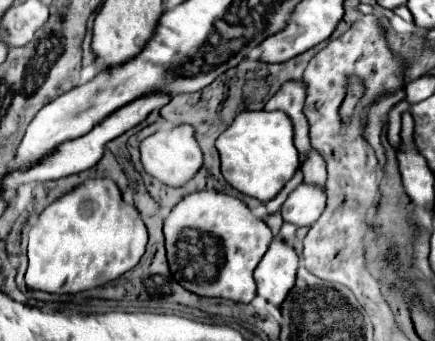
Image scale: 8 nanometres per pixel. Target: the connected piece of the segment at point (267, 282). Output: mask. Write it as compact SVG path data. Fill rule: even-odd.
M272 242L254 272L258 294L276 308L280 308L288 292L296 284L296 268L298 256L294 248L286 242Z

